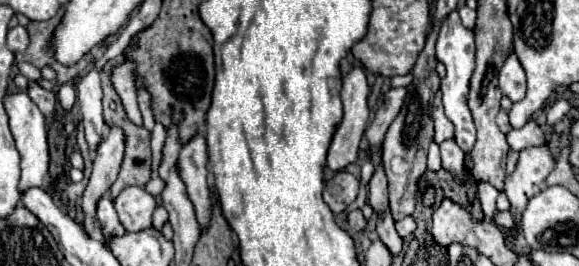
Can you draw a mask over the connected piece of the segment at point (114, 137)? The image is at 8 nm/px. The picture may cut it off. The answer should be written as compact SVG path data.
M112 126L108 138L100 142L92 166L92 176L82 196L82 212L84 212L84 232L88 236L96 236L96 204L102 196L108 194L114 184L120 164L124 156L124 132L118 126Z

